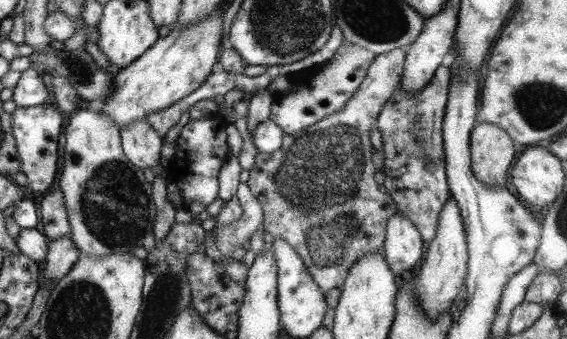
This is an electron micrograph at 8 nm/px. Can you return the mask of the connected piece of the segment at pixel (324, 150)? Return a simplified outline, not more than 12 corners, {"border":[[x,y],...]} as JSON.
{"border":[[407,46],[244,175],[336,308],[399,213],[369,130]]}

